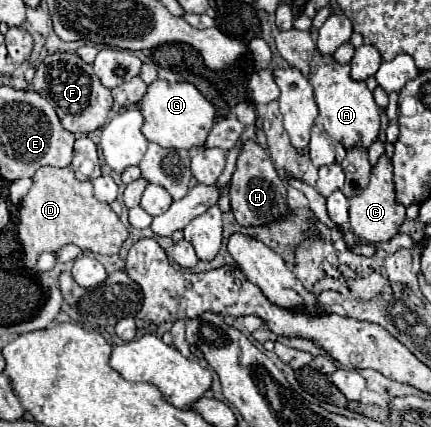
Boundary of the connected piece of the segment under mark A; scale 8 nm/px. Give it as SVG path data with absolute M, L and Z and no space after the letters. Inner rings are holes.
M315 52L311 60L311 86L315 88L315 100L319 106L319 122L323 124L325 132L339 144L343 144L345 150L349 148L369 148L381 128L379 120L379 106L373 100L371 90L365 86L365 82L355 82L349 76L351 66L339 64L333 60L333 56L321 56Z

